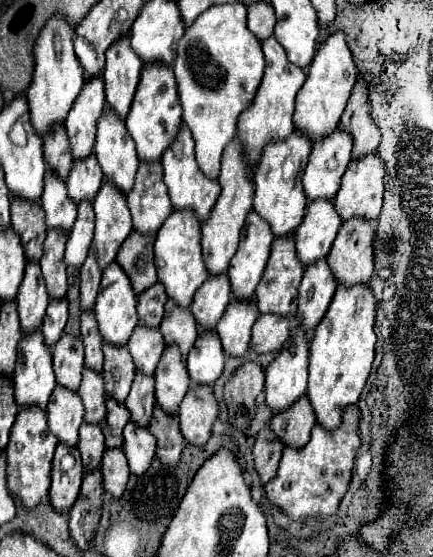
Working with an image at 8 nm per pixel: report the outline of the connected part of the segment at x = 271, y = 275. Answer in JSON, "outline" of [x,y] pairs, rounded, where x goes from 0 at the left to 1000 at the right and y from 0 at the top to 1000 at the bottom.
{"outline":[[[667,418],[663,425],[635,425],[635,433],[626,440],[626,458],[621,458],[617,479],[612,479],[607,497],[603,497],[594,522],[589,522],[598,558],[677,569],[677,562],[686,562],[686,530],[691,530],[695,497],[700,497],[700,472],[686,465],[681,418]]]}

